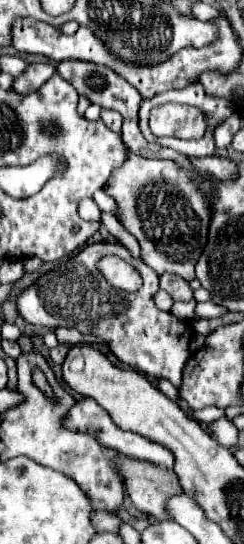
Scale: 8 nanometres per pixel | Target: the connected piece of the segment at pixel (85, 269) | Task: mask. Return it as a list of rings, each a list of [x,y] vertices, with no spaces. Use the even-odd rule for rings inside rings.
[[[92,243],[78,255],[58,265],[54,271],[42,275],[30,289],[18,297],[20,315],[34,325],[46,327],[76,327],[82,335],[96,335],[104,339],[110,351],[126,365],[136,367],[154,377],[166,377],[174,387],[182,383],[182,371],[190,359],[188,343],[192,329],[186,321],[170,313],[158,311],[152,295],[158,291],[158,275],[144,263],[130,257],[128,249],[120,243]],[[102,255],[118,255],[134,265],[142,275],[144,285],[136,293],[112,289],[94,267]]]

